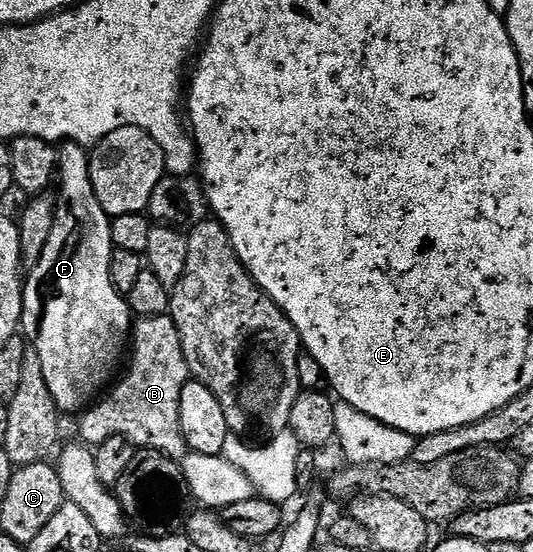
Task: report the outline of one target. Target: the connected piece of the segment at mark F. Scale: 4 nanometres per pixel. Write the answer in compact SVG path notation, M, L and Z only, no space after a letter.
M75 144L65 148L60 156L68 167L62 172L62 192L58 194L53 228L22 289L23 317L27 321L38 320L32 348L42 348L39 358L46 368L43 376L54 405L62 414L78 412L82 407L83 411L111 383L110 375L132 332L127 297L111 280L111 219L94 192L87 151Z

